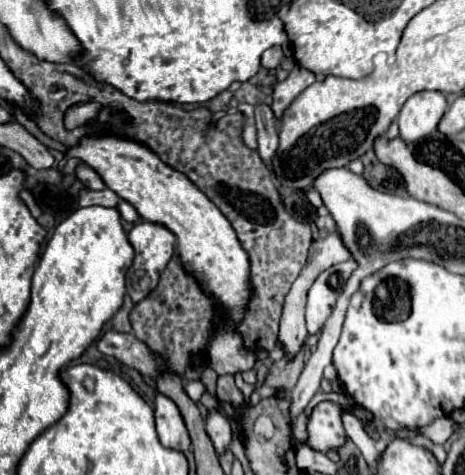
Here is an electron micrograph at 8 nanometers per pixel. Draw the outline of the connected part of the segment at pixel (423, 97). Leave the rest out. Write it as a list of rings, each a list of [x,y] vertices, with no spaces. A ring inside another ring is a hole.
[[[420,91],[412,95],[398,115],[400,139],[404,143],[414,143],[428,137],[438,129],[446,109],[446,97],[440,91]]]

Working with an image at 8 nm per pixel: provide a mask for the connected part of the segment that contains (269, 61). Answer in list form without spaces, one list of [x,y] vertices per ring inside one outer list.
[[[270,47],[262,53],[262,67],[272,69],[282,63],[282,49],[280,47]]]

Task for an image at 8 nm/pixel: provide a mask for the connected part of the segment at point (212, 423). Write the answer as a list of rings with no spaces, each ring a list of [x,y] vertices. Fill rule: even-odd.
[[[210,409],[208,411],[208,417],[206,417],[206,433],[212,439],[212,443],[216,447],[216,453],[222,455],[228,449],[230,441],[232,441],[232,429],[230,429],[228,419],[218,409]]]

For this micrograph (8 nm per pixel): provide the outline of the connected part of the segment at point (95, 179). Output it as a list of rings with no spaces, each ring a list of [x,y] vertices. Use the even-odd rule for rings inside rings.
[[[82,165],[82,167],[78,167],[76,169],[76,177],[82,181],[82,185],[86,187],[86,189],[92,189],[92,191],[102,191],[106,185],[104,185],[104,181],[100,179],[100,175],[94,171],[94,169],[90,169],[88,165]]]

